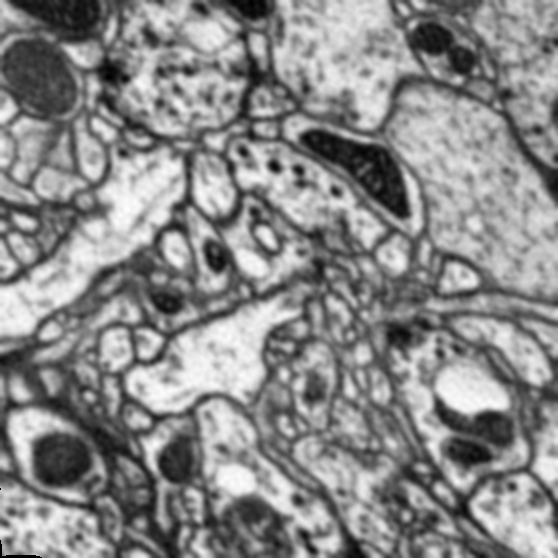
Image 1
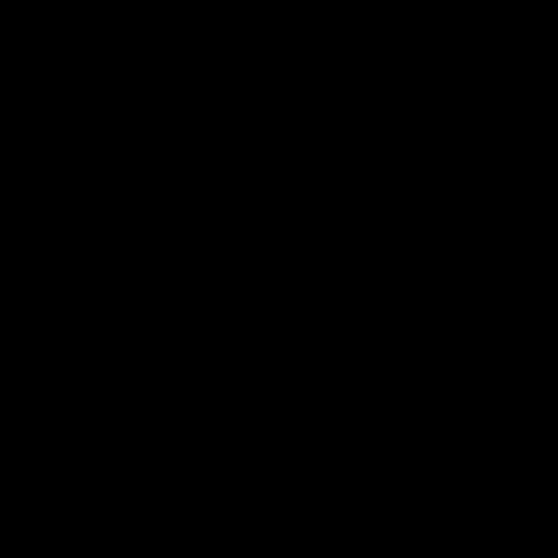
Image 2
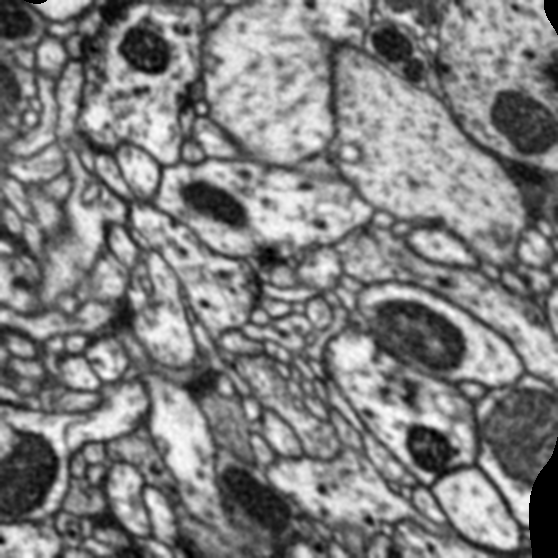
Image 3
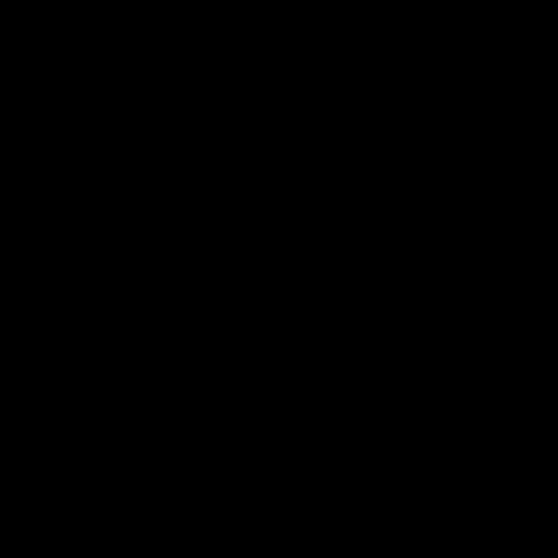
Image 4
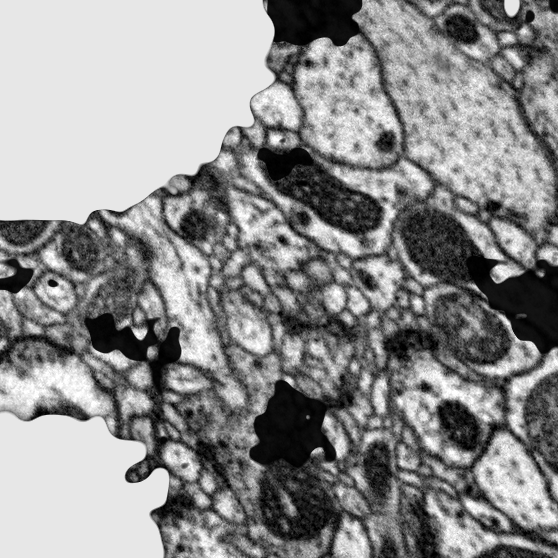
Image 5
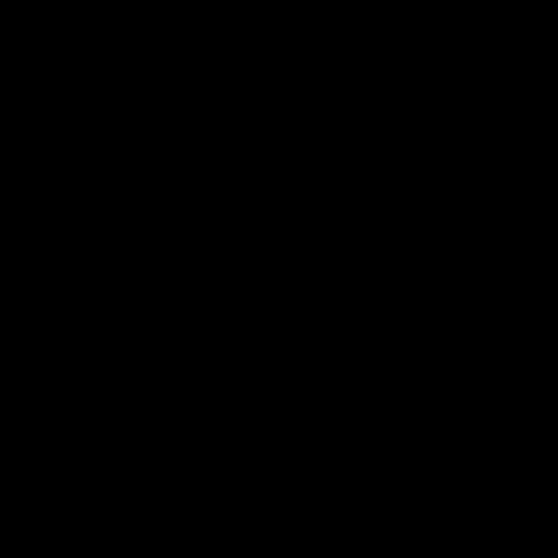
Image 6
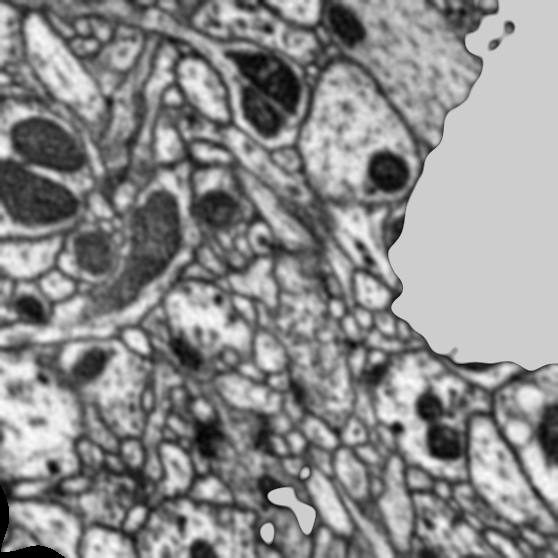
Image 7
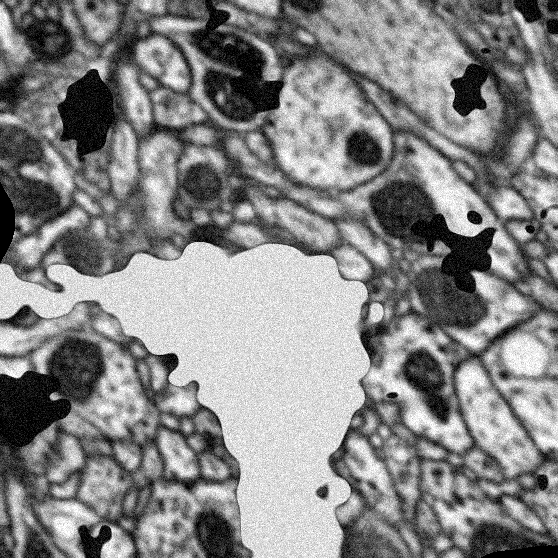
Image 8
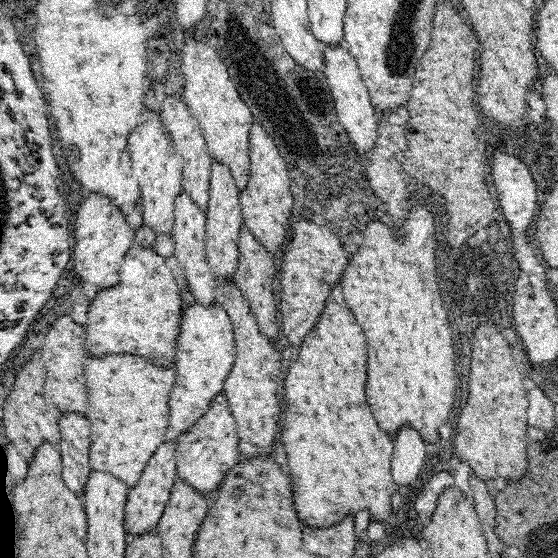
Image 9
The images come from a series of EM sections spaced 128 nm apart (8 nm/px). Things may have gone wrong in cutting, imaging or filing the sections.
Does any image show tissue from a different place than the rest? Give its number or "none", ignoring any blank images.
9

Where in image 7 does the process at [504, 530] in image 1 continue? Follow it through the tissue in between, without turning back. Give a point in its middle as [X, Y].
[496, 473]

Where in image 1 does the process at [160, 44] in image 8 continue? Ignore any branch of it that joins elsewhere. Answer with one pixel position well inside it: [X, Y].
[212, 189]

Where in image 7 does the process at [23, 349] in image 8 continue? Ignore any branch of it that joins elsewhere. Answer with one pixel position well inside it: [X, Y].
[160, 235]

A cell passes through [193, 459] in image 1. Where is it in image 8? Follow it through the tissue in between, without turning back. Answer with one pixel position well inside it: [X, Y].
[181, 463]

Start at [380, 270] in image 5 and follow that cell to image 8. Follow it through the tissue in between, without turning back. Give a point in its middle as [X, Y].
[354, 269]

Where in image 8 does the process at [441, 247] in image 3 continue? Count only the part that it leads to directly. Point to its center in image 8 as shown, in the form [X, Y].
[507, 203]

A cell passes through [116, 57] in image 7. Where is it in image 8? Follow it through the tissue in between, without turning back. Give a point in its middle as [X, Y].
[100, 13]

